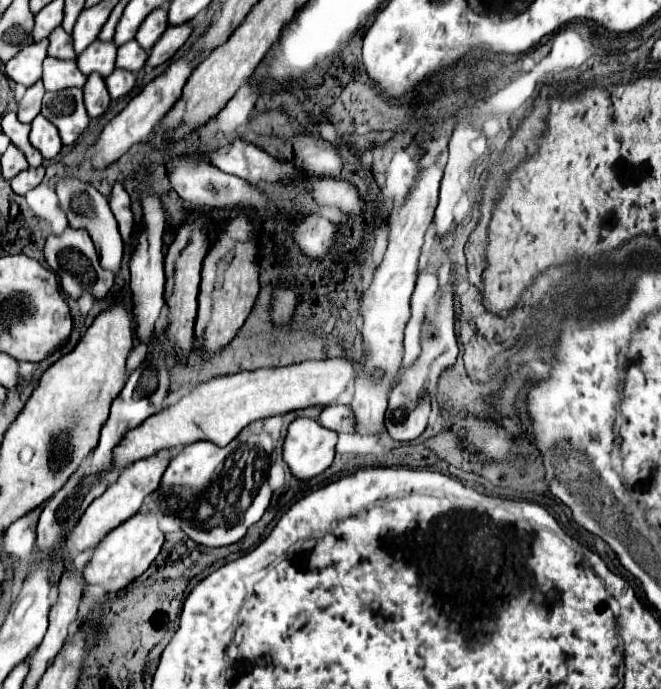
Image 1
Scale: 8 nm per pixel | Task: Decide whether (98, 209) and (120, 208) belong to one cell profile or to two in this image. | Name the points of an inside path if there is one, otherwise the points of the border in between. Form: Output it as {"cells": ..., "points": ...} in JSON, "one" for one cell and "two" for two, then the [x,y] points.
{"cells":"two","points":[[107,197],[112,214],[116,217],[120,234],[125,243]]}

